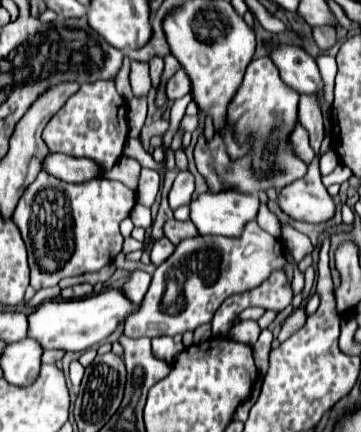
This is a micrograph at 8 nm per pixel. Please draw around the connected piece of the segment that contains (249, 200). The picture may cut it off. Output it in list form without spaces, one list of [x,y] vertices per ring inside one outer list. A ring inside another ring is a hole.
[[[222,190],[222,192],[204,192],[196,200],[190,202],[190,216],[196,224],[198,232],[204,236],[226,236],[238,238],[244,232],[244,226],[258,216],[258,196],[238,194],[236,190]]]

